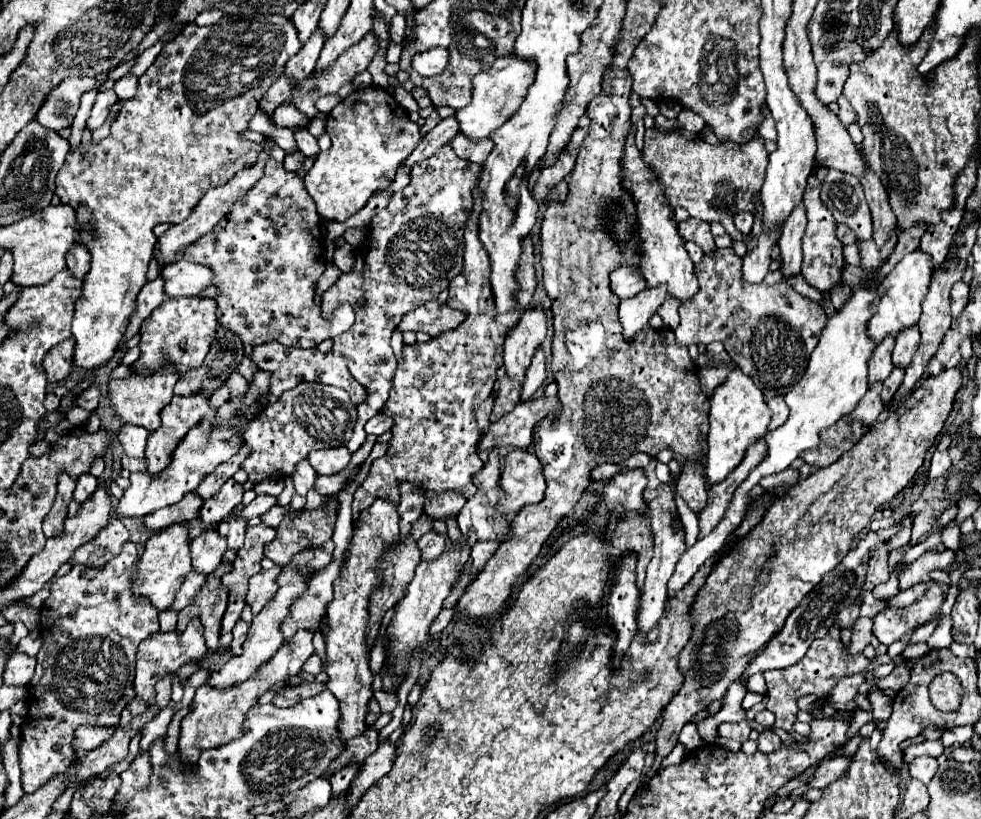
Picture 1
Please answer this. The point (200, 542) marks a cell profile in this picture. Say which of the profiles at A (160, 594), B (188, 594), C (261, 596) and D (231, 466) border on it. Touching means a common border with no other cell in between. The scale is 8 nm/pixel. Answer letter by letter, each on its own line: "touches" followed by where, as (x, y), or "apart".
A: touches (191, 555)
B: touches (198, 573)
C: apart
D: apart

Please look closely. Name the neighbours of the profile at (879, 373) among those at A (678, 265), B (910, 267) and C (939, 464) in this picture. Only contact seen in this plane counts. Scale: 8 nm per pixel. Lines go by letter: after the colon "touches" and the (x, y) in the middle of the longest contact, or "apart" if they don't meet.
A: apart
B: touches (885, 339)
C: apart

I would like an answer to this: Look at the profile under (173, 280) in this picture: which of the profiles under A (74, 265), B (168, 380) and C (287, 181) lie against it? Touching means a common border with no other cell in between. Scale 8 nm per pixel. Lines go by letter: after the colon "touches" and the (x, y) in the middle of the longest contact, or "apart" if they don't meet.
A: apart
B: apart
C: touches (203, 264)

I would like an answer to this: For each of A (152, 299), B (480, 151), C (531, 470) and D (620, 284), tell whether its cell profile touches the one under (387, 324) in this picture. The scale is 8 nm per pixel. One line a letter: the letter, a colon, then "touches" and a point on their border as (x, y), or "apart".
A: apart
B: touches (463, 158)
C: apart
D: apart

